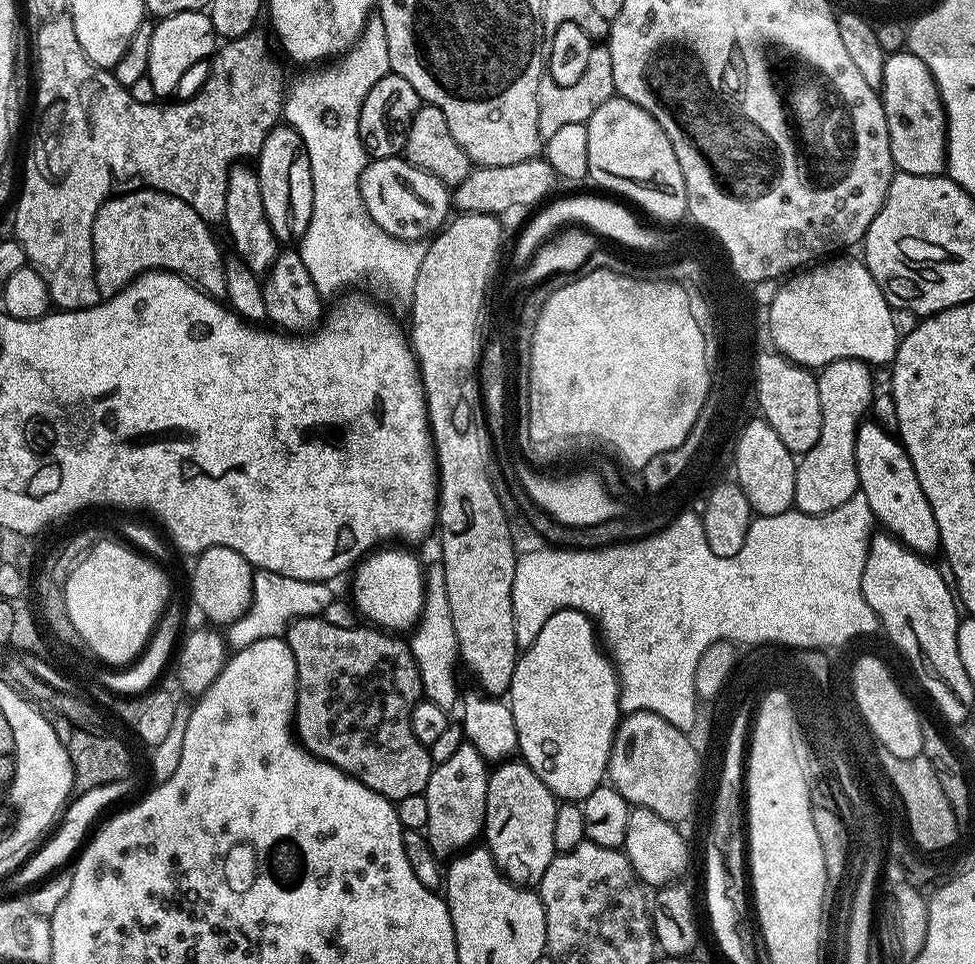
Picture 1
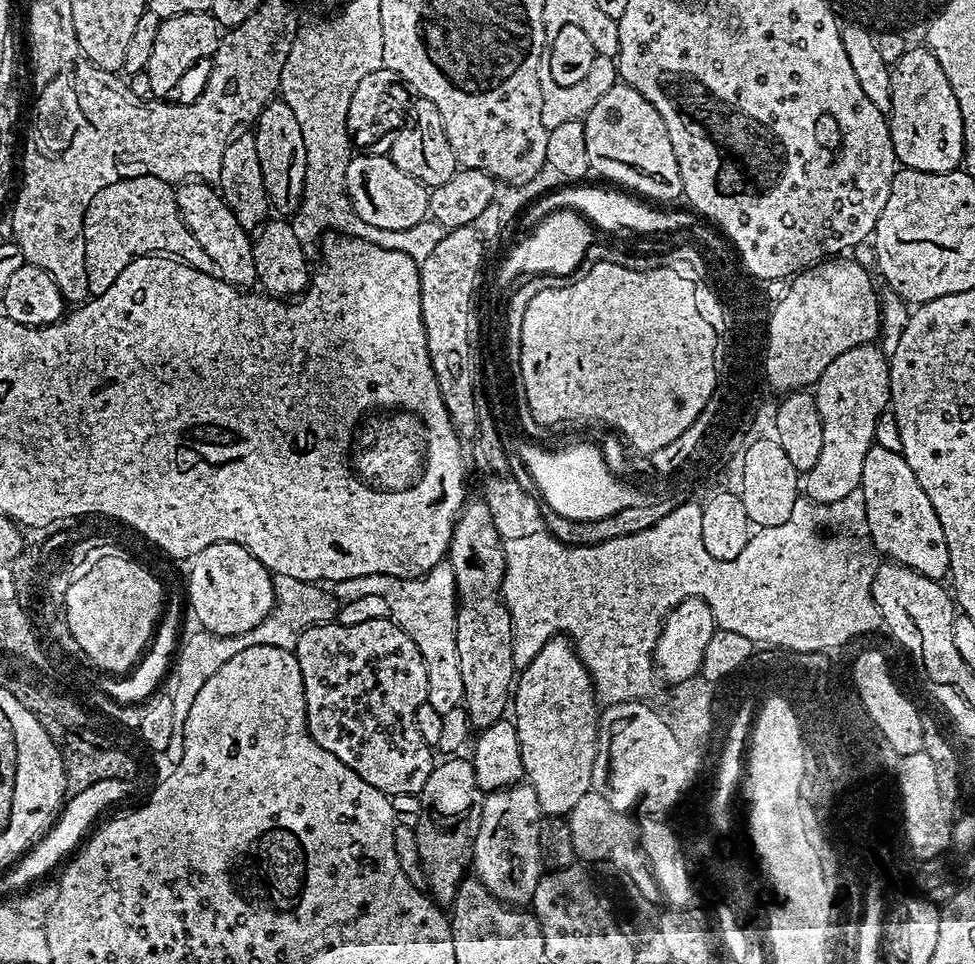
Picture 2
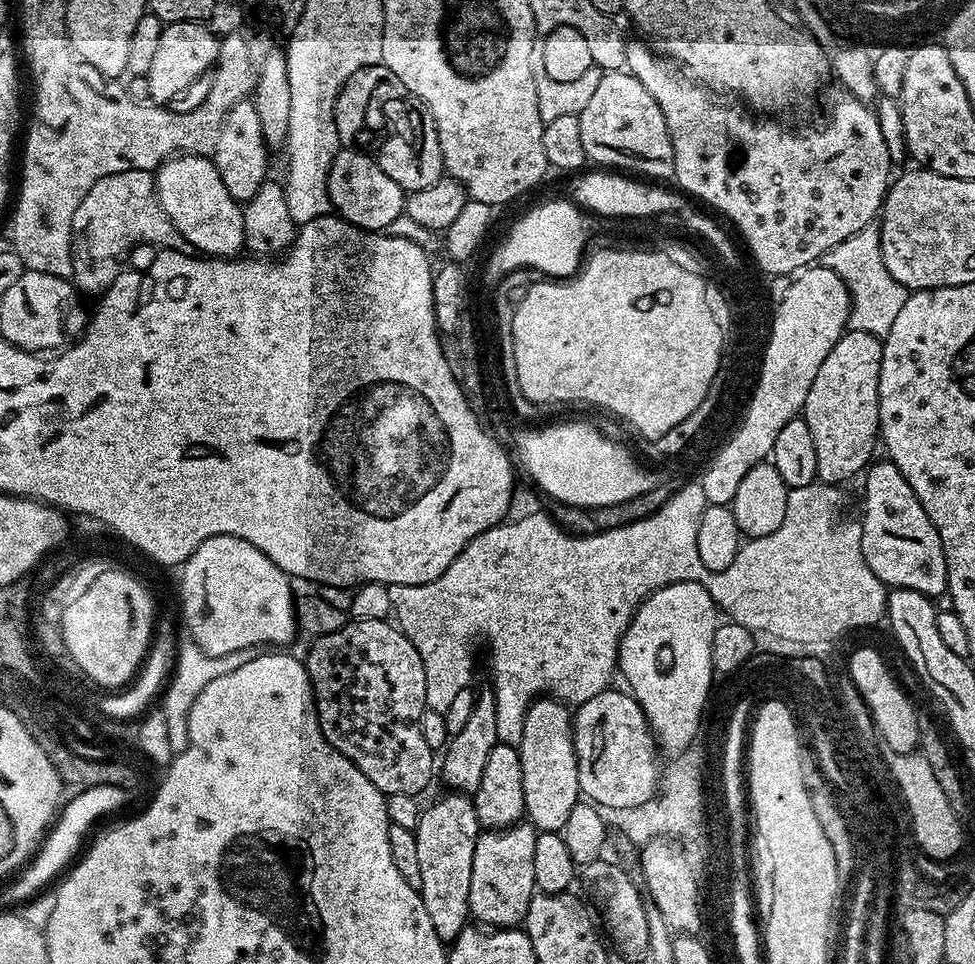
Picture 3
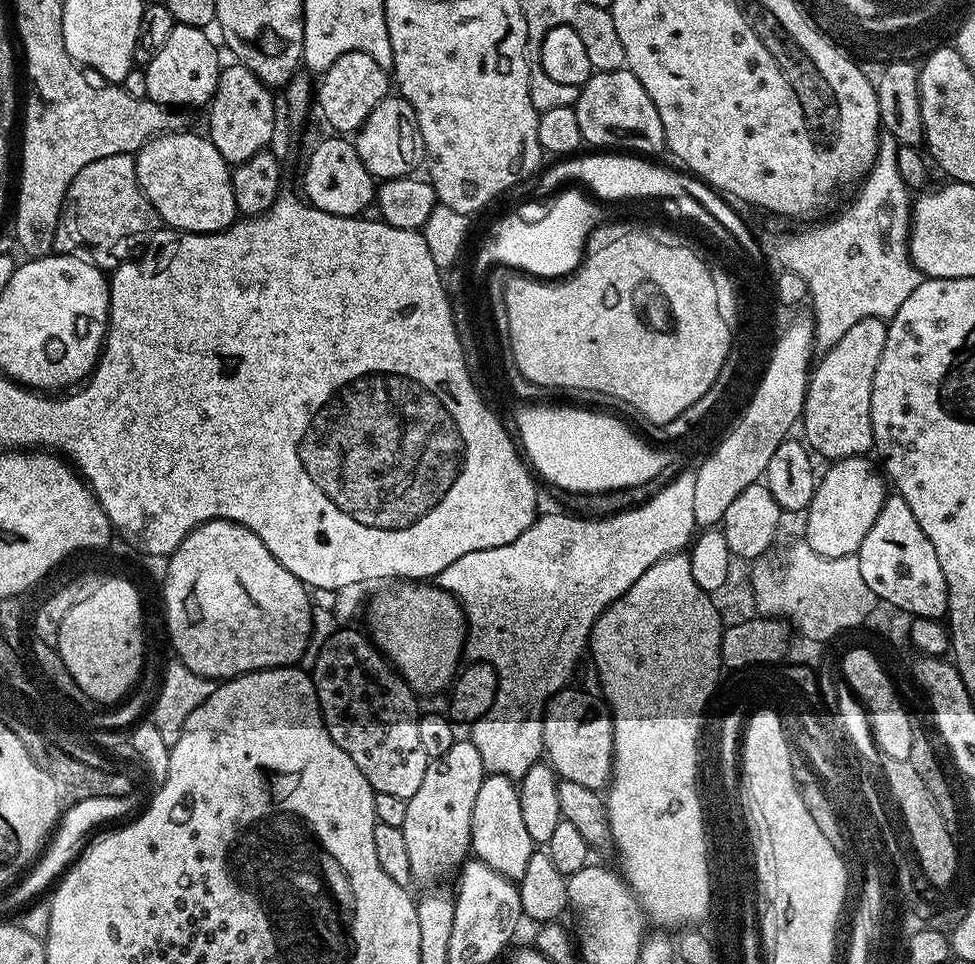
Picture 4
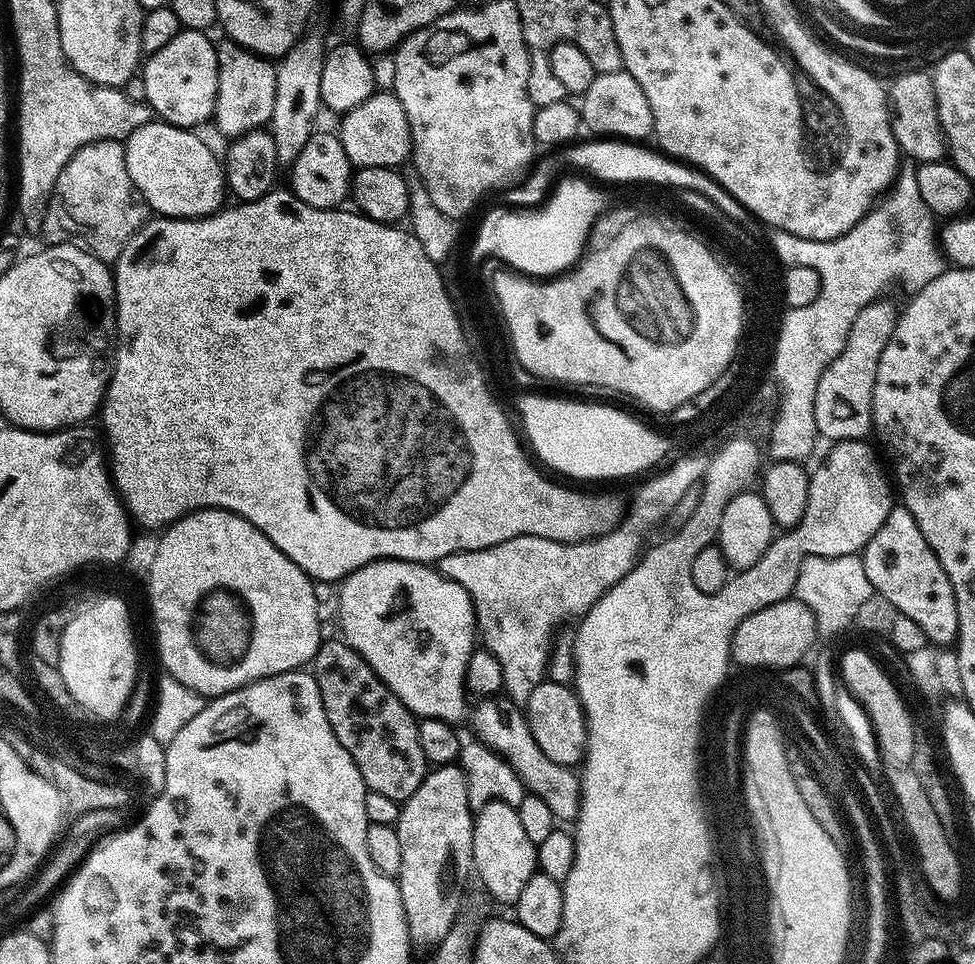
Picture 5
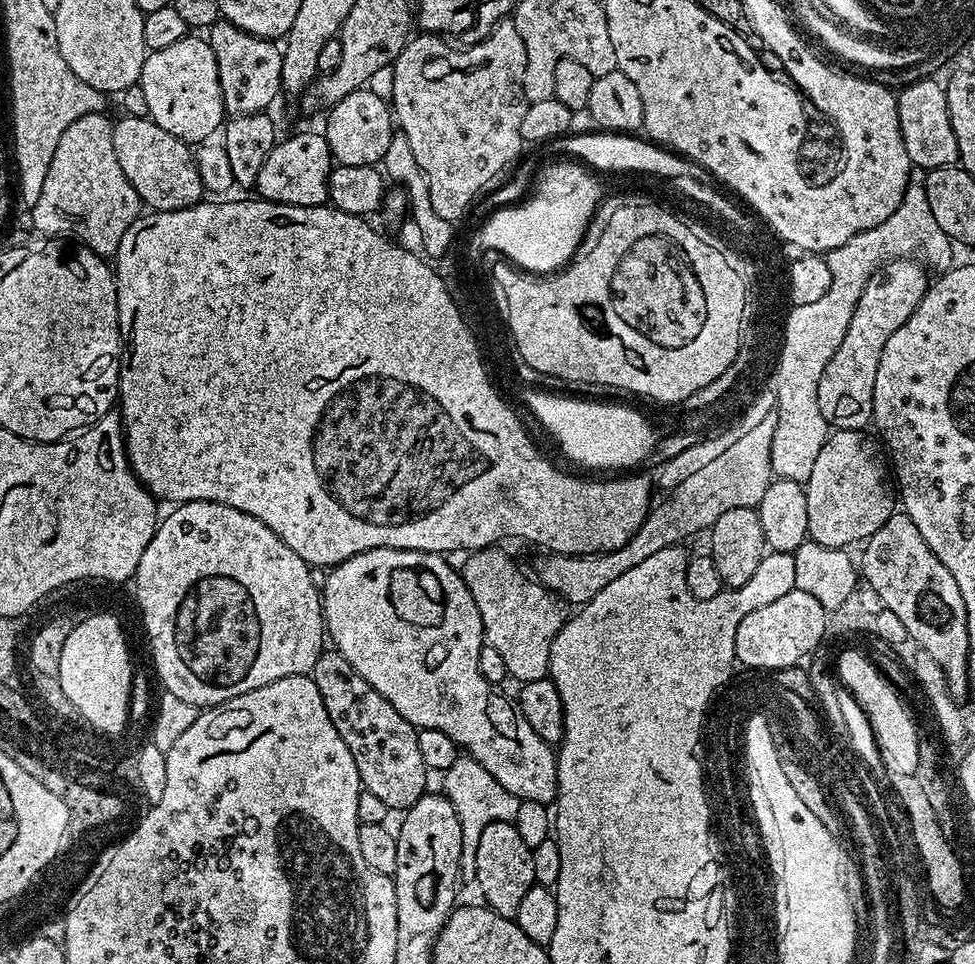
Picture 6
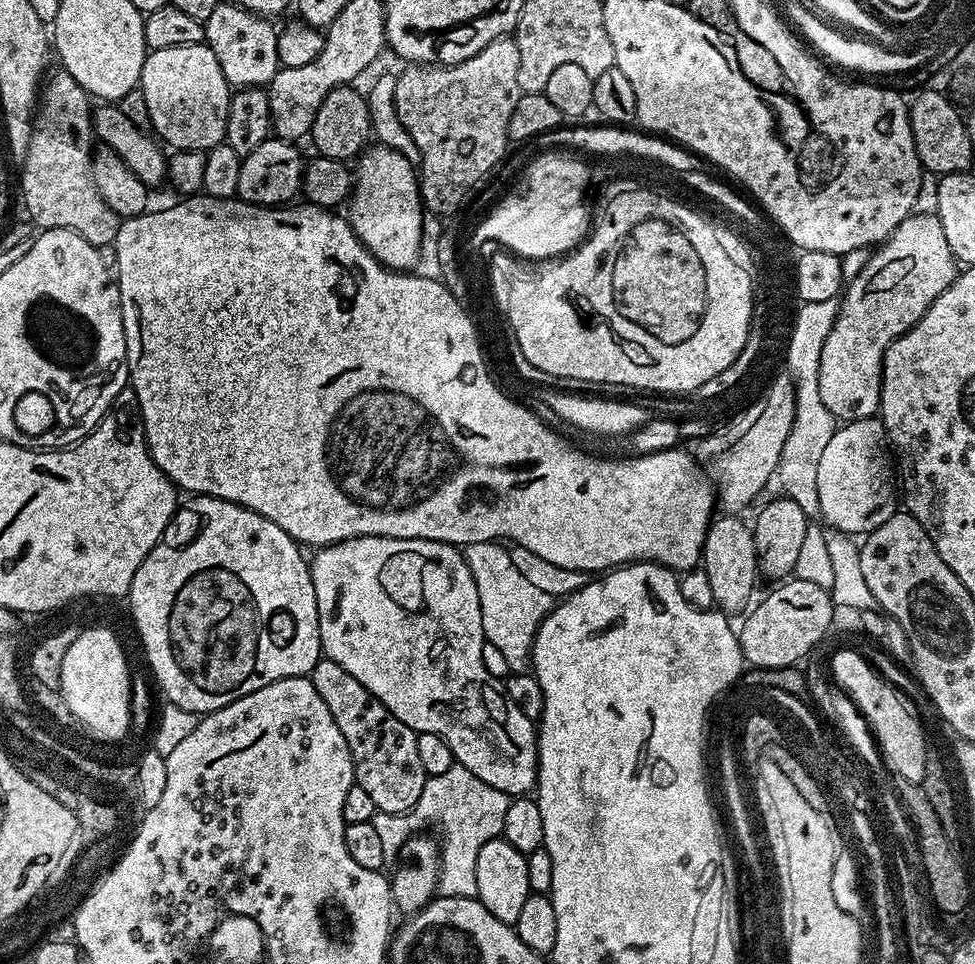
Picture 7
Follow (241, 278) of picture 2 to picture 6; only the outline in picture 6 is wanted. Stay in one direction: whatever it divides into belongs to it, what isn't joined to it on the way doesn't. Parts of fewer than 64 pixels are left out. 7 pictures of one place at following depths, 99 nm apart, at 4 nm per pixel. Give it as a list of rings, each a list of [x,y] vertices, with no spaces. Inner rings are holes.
[[[123,115],[113,123],[112,137],[122,172],[149,209],[169,212],[201,201],[204,191],[191,147],[167,133],[151,117]]]

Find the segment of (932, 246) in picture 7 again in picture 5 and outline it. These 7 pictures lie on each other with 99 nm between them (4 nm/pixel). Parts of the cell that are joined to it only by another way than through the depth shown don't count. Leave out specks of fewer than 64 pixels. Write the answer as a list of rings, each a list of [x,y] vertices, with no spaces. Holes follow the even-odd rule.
[[[888,298],[878,299],[866,306],[866,310],[854,318],[854,326],[850,326],[842,354],[826,366],[818,382],[818,394],[814,394],[814,418],[817,433],[823,439],[825,436],[828,442],[863,440],[869,435],[878,358],[882,358],[882,350],[886,350],[886,342],[890,342],[890,334],[894,334],[897,315],[898,308]]]

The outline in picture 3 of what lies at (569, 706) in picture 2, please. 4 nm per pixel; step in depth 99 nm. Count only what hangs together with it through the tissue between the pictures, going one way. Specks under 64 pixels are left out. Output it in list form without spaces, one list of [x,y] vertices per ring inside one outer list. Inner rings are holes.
[[[536,698],[528,708],[522,726],[518,751],[522,766],[524,816],[527,823],[542,832],[563,833],[570,810],[574,810],[582,796],[572,741],[572,718],[573,713],[561,701]]]

